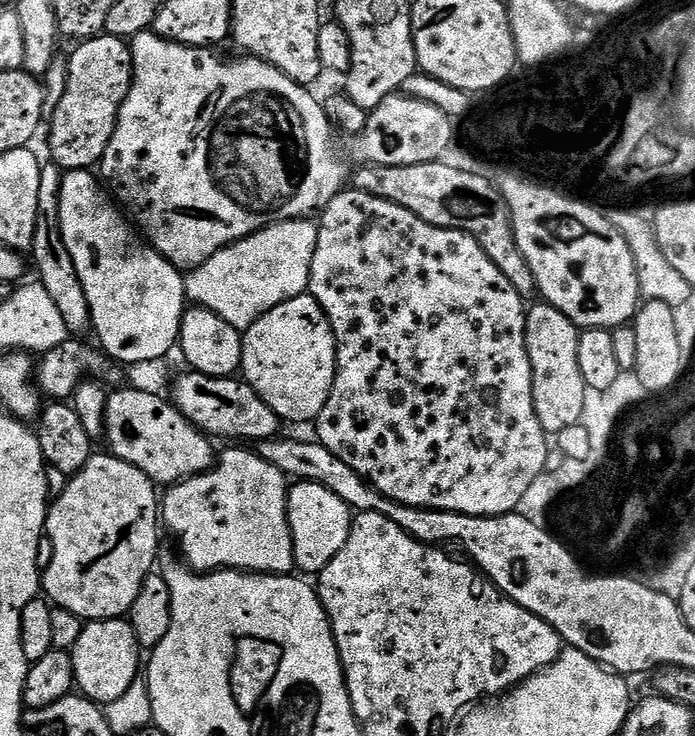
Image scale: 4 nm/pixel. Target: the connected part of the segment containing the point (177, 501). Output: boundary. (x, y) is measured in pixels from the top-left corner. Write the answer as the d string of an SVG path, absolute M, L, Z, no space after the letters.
M244 446L221 451L208 472L171 485L162 496L162 524L172 531L193 572L263 572L282 576L296 568L288 521L289 481L266 458Z

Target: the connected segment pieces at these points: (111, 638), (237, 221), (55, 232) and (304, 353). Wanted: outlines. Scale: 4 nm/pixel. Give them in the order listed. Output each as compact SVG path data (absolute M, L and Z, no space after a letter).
M124 618L87 621L82 634L78 634L78 642L70 649L70 655L74 662L76 688L101 706L122 698L142 672L142 649L131 623Z
M154 30L132 37L130 47L132 50L132 85L120 107L116 129L110 138L110 146L106 146L106 154L102 161L105 176L103 179L106 184L106 179L108 179L107 187L114 193L115 199L127 209L130 216L130 211L132 211L131 219L135 221L138 228L138 223L140 223L139 231L148 232L147 243L151 244L160 255L165 256L173 266L181 270L197 268L228 244L236 244L239 240L245 240L246 237L253 236L272 224L280 224L284 220L315 217L323 213L326 205L338 193L345 191L350 180L350 172L349 169L346 170L340 165L340 160L336 157L336 148L332 145L334 129L328 120L328 115L324 112L323 103L319 99L316 101L308 93L311 91L305 85L294 82L286 74L282 74L282 70L278 70L274 65L256 56L240 54L237 55L237 60L223 60L216 53L219 51L211 47L191 48L189 44L167 40L165 36L159 36Z
M48 162L41 167L38 184L38 218L36 229L32 235L30 255L36 259L36 268L40 271L38 283L46 288L59 313L62 314L69 333L76 338L84 338L93 331L94 321L92 307L86 298L86 290L82 286L82 278L78 278L78 270L74 270L74 258L70 258L70 250L66 250L66 242L60 229L60 177L61 169L55 163Z
M310 294L295 296L262 314L243 333L242 376L281 421L315 421L336 381L336 335L322 306Z

